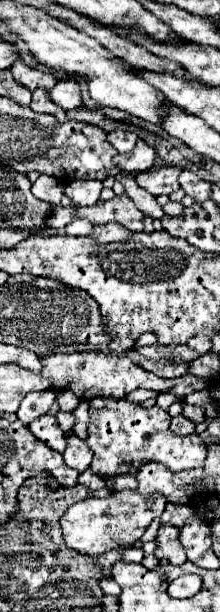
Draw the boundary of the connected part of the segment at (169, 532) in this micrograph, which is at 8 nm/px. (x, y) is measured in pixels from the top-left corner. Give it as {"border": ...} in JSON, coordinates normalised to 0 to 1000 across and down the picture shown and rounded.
{"border":[[[732,859],[723,863],[723,876],[705,882],[723,889],[705,908],[723,915],[768,915],[768,922],[832,922],[850,912],[841,912],[841,902],[832,902],[832,892],[814,886],[814,866],[786,863],[786,859]]]}

